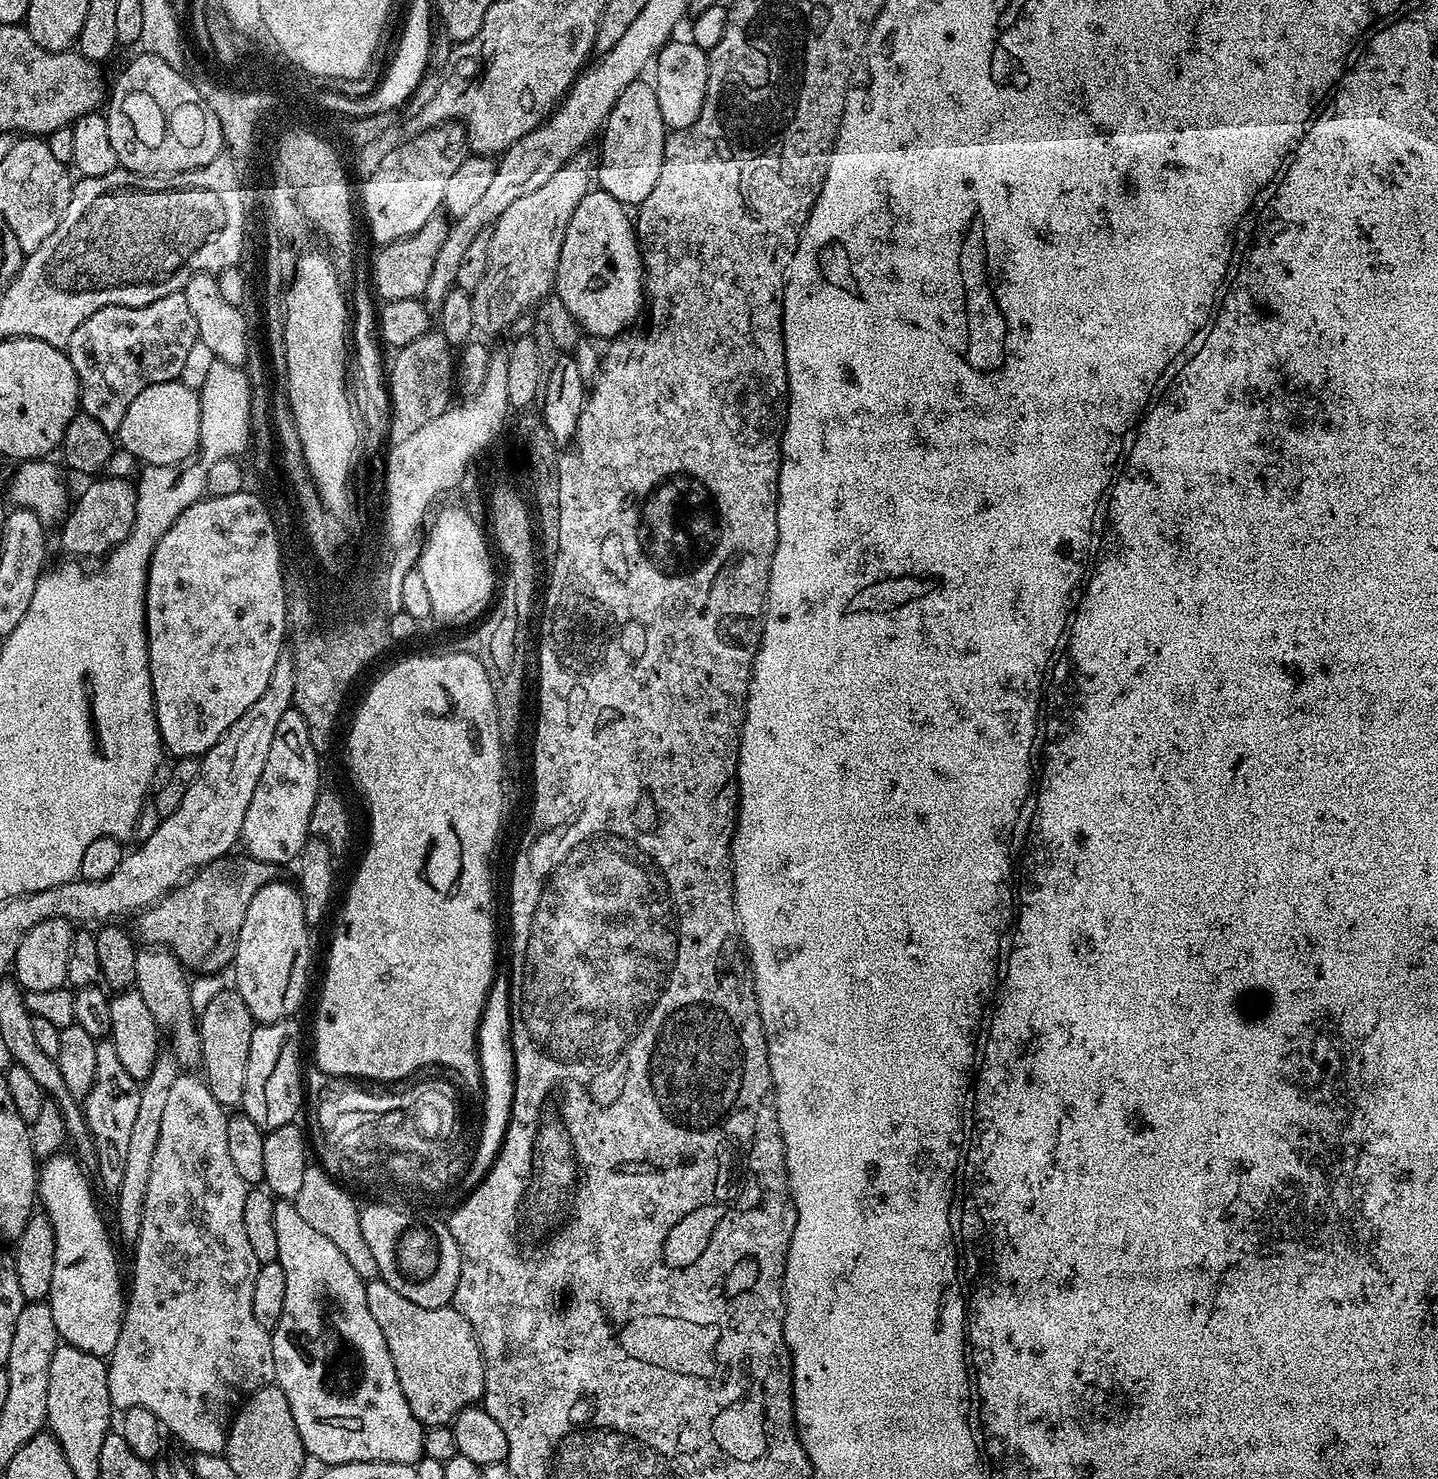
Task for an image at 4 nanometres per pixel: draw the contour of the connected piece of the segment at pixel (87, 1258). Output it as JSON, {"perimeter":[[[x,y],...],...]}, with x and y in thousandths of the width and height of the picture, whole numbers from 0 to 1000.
{"perimeter":[[[47,781],[33,782],[26,795],[26,811],[38,829],[38,867],[35,877],[38,897],[42,900],[42,907],[54,913],[60,913],[60,915],[74,918],[79,913],[81,901],[86,893],[88,876],[86,873],[81,874],[81,849],[75,847],[75,833],[70,830],[70,819],[64,815],[64,805],[53,788],[54,782]]]}

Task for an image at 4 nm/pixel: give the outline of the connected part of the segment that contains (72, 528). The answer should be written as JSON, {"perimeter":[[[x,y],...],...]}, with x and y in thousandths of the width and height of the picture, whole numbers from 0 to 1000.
{"perimeter":[[[83,322],[67,323],[65,327],[58,330],[56,336],[52,336],[49,346],[43,352],[42,368],[48,373],[48,377],[70,376],[78,373],[90,361],[95,350],[95,328],[90,324],[86,325]]]}

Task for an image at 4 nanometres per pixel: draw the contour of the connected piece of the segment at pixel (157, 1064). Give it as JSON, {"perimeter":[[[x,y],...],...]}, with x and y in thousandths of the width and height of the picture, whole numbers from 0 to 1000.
{"perimeter":[[[112,710],[107,718],[107,723],[97,733],[96,754],[90,766],[88,780],[88,792],[85,793],[85,802],[80,807],[81,830],[89,842],[94,842],[99,832],[99,818],[102,818],[102,802],[104,799],[104,786],[107,786],[107,777],[110,776],[110,766],[113,764],[113,753],[121,732],[127,727],[127,720],[119,710]]]}

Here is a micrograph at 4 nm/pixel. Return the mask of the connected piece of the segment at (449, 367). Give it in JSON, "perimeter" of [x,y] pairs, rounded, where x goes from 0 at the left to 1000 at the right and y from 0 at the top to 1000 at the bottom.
{"perimeter":[[[298,223],[284,233],[275,236],[274,240],[268,254],[272,283],[284,293],[291,291],[291,288],[296,288],[296,285],[302,285],[302,283],[311,279],[315,272],[316,233],[309,228],[308,224]]]}

